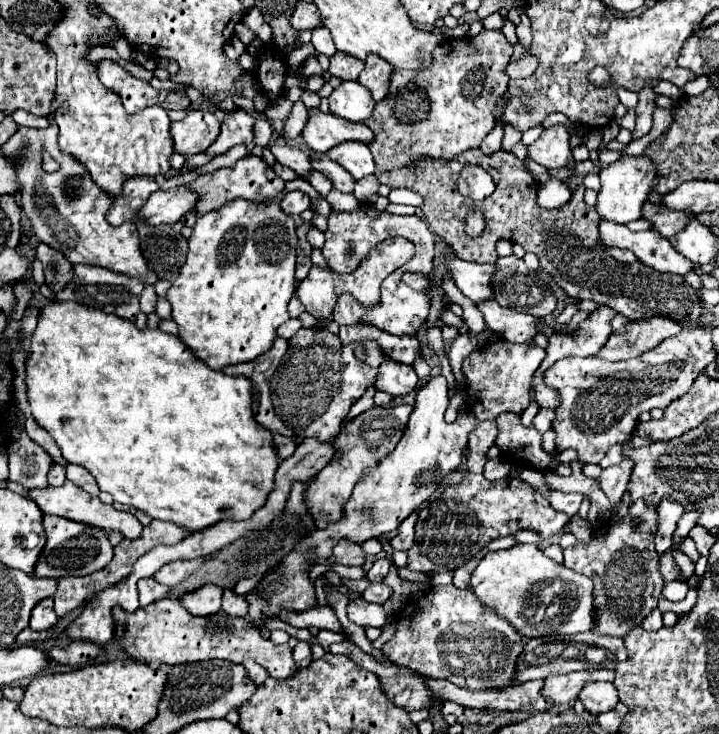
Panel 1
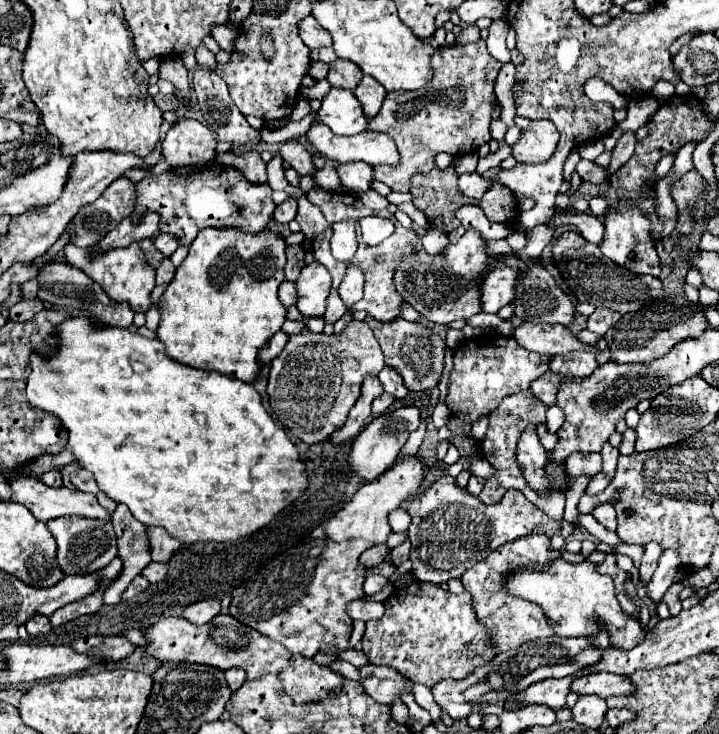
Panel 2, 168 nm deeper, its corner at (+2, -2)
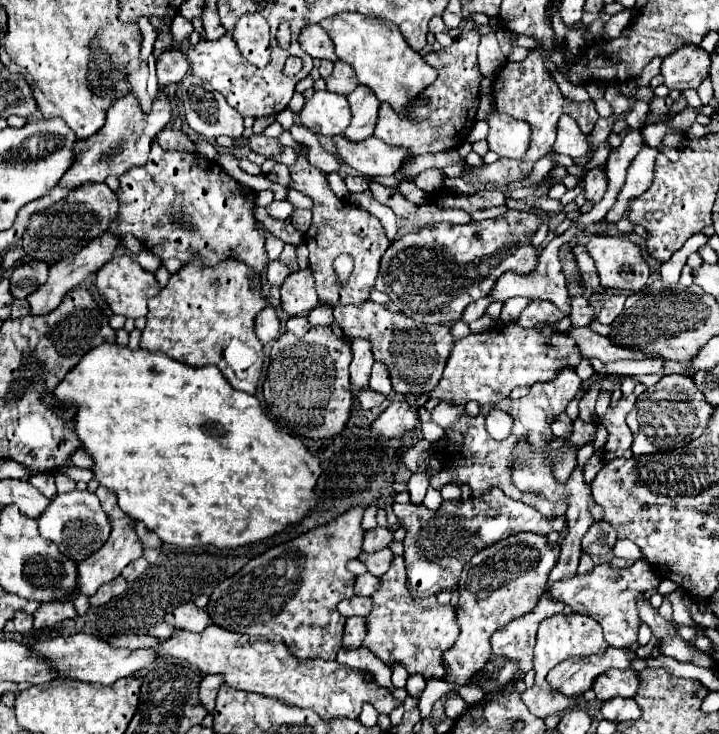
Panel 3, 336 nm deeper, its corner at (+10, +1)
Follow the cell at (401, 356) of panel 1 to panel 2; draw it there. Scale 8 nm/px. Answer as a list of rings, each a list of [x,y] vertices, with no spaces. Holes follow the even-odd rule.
[[[373,317],[365,319],[367,325],[373,329],[383,355],[385,355],[385,365],[393,367],[401,373],[403,383],[409,391],[431,391],[433,387],[437,387],[441,371],[443,371],[443,353],[445,353],[445,341],[435,335],[435,343],[433,343],[433,331],[423,327],[421,323],[409,323],[401,317],[397,317],[391,323],[381,323]]]

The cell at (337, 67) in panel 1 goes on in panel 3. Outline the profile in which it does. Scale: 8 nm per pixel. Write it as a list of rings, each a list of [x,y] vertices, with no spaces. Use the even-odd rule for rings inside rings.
[[[335,62],[335,68],[333,68],[333,74],[327,78],[327,90],[329,92],[335,92],[335,94],[351,94],[355,88],[359,86],[357,82],[357,76],[353,74],[353,68],[345,62]]]

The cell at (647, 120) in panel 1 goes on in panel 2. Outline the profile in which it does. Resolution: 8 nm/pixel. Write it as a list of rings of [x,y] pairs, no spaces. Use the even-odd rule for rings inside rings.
[[[627,131],[621,135],[621,139],[617,141],[615,149],[613,149],[613,159],[609,163],[609,173],[615,173],[623,163],[629,161],[629,157],[633,155],[635,151],[635,145],[637,145],[637,137],[635,137],[635,131]]]

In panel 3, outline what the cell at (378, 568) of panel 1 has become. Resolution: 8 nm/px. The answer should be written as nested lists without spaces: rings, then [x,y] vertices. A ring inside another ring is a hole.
[[[369,572],[355,578],[355,594],[357,596],[371,596],[377,590],[377,586],[379,586],[379,578]]]

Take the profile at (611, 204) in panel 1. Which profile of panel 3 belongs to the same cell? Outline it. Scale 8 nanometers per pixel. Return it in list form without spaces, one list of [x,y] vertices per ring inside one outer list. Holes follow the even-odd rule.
[[[593,236],[587,244],[587,252],[593,256],[595,270],[599,272],[599,280],[605,290],[637,292],[647,284],[649,266],[641,248],[629,242],[627,236]]]

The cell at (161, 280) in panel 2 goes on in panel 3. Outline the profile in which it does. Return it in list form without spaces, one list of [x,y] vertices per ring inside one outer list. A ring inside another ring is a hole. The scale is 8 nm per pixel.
[[[143,250],[143,252],[137,256],[137,262],[139,262],[145,270],[149,270],[149,272],[155,272],[155,270],[161,266],[161,260],[159,260],[155,254],[147,252],[147,250]]]

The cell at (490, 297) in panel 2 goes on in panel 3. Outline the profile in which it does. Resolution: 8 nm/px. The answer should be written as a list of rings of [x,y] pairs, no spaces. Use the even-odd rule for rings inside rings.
[[[569,228],[569,230],[563,232],[561,236],[553,238],[553,240],[541,250],[541,254],[539,254],[539,264],[537,264],[537,270],[535,270],[533,274],[527,274],[527,276],[519,276],[519,274],[513,274],[513,272],[503,274],[503,276],[497,280],[497,284],[495,284],[495,288],[493,288],[493,292],[491,292],[491,298],[493,298],[493,300],[507,300],[507,298],[513,298],[513,296],[527,296],[527,298],[531,298],[531,300],[541,298],[541,300],[553,302],[553,304],[563,312],[563,316],[569,316],[569,298],[571,298],[571,296],[569,296],[569,292],[567,292],[567,284],[565,284],[565,276],[563,276],[563,272],[561,272],[561,264],[559,264],[557,252],[559,252],[559,248],[561,248],[563,244],[567,244],[575,234],[577,234],[577,232],[571,232],[571,228]]]

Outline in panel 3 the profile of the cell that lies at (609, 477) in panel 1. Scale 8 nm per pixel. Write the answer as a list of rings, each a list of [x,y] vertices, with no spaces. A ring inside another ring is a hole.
[[[597,522],[587,530],[581,542],[581,550],[587,552],[589,556],[607,556],[611,554],[615,542],[617,542],[615,530],[607,522]]]

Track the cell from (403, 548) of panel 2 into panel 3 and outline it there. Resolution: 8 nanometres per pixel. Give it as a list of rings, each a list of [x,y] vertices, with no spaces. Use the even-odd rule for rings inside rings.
[[[389,548],[379,550],[379,552],[373,552],[373,554],[365,554],[363,552],[359,560],[367,566],[367,572],[371,572],[373,576],[383,576],[389,570],[389,566],[391,566],[393,552]]]

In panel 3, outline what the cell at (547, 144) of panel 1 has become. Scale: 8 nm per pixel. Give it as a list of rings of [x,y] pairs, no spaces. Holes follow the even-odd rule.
[[[499,112],[487,114],[485,122],[489,124],[489,150],[497,152],[501,158],[521,158],[525,154],[531,138],[531,126],[527,122]]]

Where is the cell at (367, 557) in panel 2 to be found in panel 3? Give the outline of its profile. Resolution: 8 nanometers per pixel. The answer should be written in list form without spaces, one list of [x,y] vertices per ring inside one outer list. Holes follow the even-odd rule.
[[[377,526],[369,532],[365,532],[365,540],[363,540],[363,552],[377,552],[389,546],[389,542],[393,540],[393,532],[389,528]]]

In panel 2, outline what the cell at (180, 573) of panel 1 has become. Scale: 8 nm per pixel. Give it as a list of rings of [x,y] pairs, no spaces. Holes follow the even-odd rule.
[[[149,563],[149,565],[141,571],[141,575],[147,577],[151,583],[159,583],[159,581],[163,581],[163,577],[169,573],[167,567],[169,567],[167,563]]]

